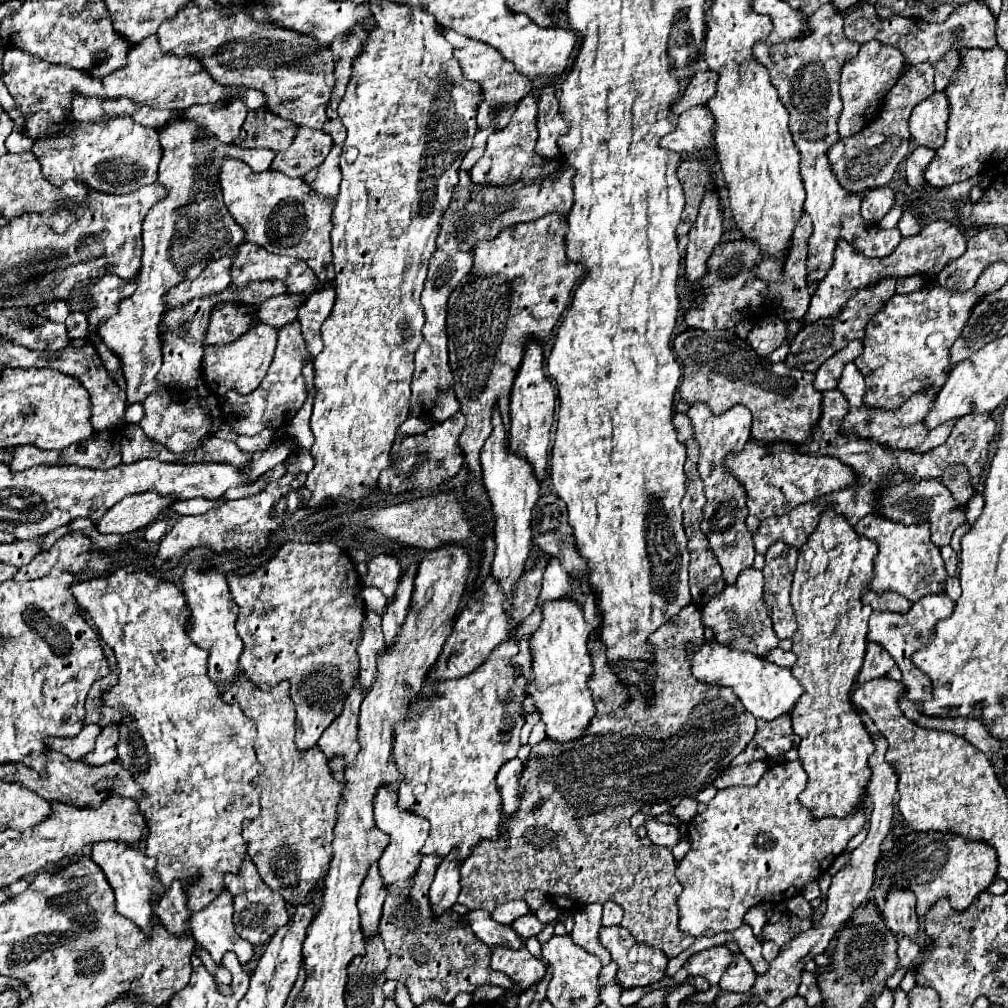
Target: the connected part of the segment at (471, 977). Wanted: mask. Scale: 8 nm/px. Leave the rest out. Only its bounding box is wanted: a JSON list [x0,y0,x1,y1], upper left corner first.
[379,854,513,1006]

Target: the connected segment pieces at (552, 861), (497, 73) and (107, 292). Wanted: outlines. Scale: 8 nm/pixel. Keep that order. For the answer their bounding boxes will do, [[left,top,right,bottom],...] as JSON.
[[459,604,755,958],[443,30,531,128],[73,274,137,336]]

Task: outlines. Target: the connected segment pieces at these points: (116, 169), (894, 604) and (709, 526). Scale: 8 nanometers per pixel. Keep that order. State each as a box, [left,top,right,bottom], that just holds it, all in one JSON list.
[[31,114,161,194],[863,592,911,612],[687,402,755,584]]

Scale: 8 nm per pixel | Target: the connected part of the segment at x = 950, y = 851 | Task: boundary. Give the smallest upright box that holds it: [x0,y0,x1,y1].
[875,816,997,916]

